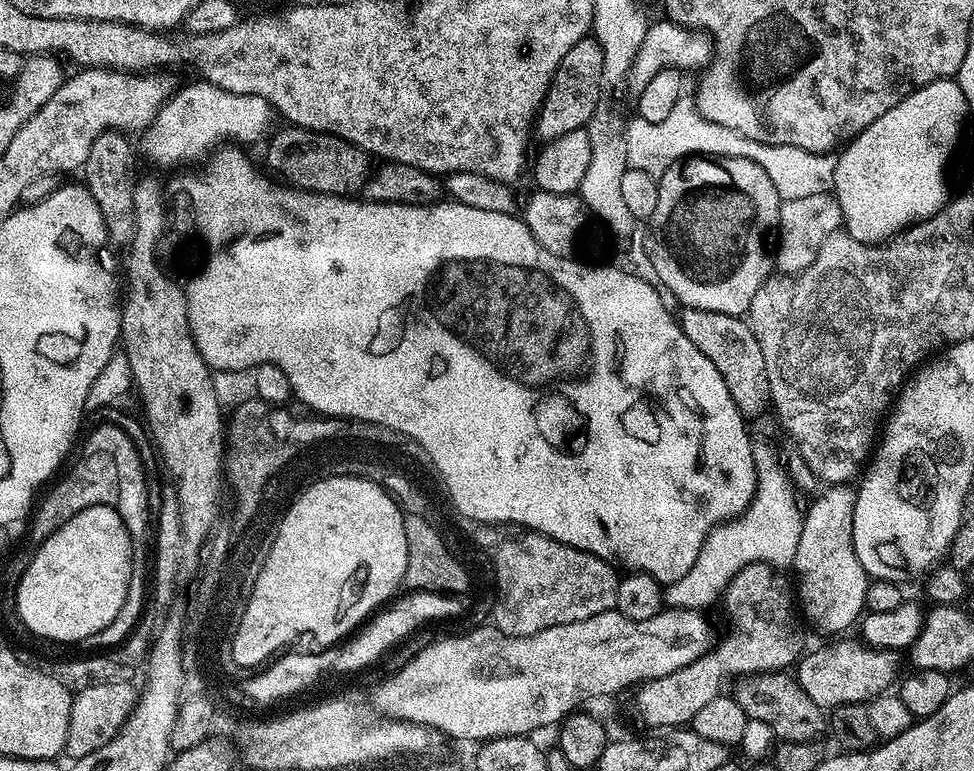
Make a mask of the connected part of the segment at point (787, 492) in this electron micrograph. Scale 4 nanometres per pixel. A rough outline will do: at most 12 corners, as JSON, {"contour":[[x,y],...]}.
{"contour":[[753,449],[748,511],[702,542],[664,588],[703,613],[746,566],[787,569],[804,517],[776,452]]}

